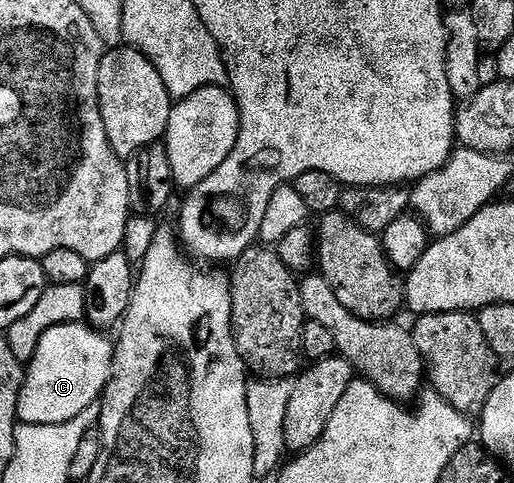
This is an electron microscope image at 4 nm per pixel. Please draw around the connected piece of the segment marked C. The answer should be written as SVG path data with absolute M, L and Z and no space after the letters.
M86 323L73 325L58 325L45 335L41 335L41 343L26 366L25 376L19 387L19 416L18 420L25 425L56 425L69 423L69 419L77 419L85 407L96 404L103 396L107 381L111 378L111 364L115 358L115 346L112 338L100 330L92 329Z

